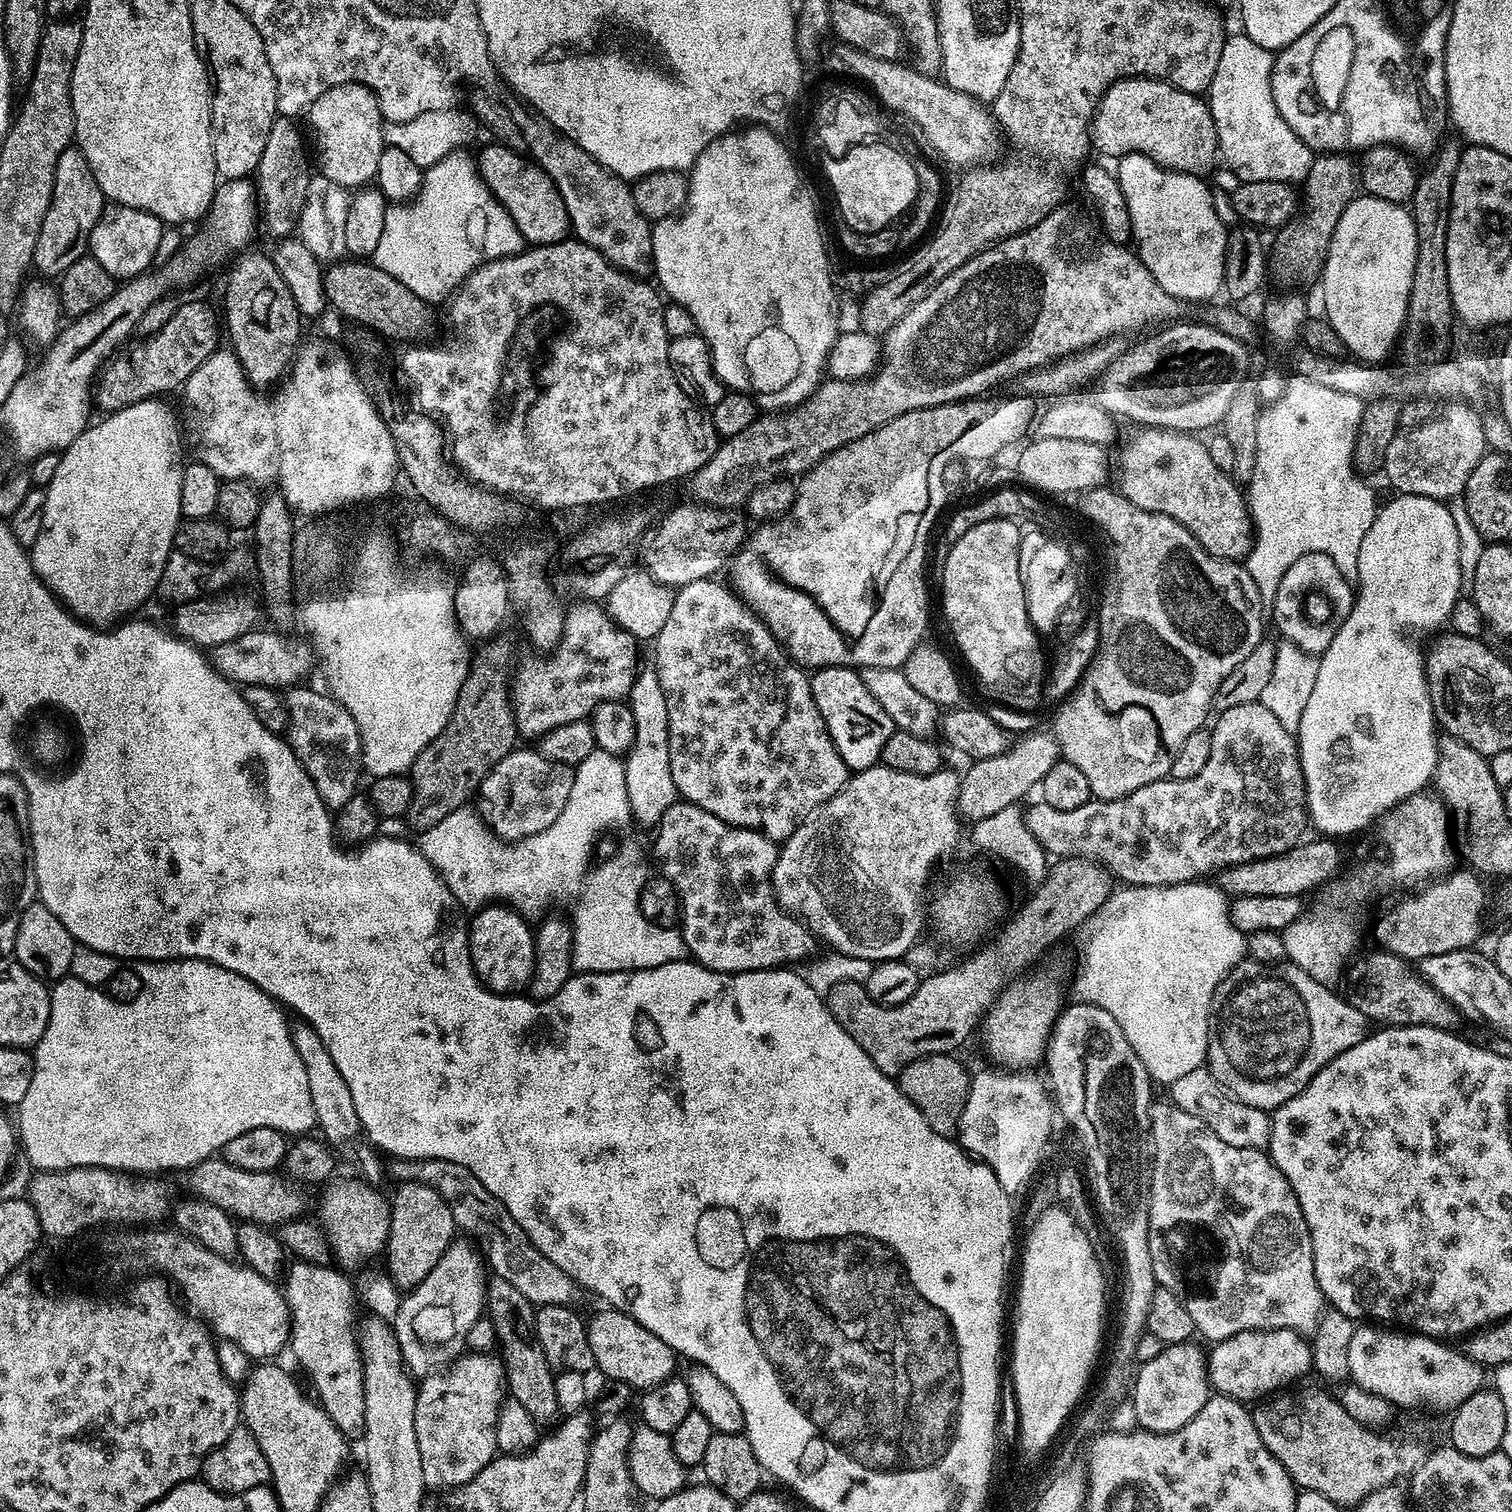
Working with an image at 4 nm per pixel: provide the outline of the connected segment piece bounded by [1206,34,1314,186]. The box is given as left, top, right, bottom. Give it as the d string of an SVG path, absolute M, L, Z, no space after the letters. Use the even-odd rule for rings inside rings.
M1229 35L1222 46L1222 58L1218 58L1218 70L1214 70L1214 78L1206 89L1206 103L1214 118L1219 155L1240 175L1238 177L1241 181L1265 180L1296 186L1304 182L1310 174L1314 152L1306 142L1302 142L1302 138L1298 138L1298 134L1294 134L1294 130L1290 130L1290 126L1286 126L1286 118L1282 118L1274 102L1273 59L1273 53L1258 46L1258 42L1254 42L1249 36Z

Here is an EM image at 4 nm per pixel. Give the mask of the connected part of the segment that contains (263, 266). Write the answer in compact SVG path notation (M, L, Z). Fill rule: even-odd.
M245 250L235 257L236 265L228 276L228 289L224 292L224 320L228 323L228 332L233 336L231 349L235 352L244 367L248 383L257 389L264 390L267 384L279 385L291 369L293 359L301 347L300 340L300 307L294 302L294 294L286 286L282 274L274 266L271 255L263 256L260 252Z

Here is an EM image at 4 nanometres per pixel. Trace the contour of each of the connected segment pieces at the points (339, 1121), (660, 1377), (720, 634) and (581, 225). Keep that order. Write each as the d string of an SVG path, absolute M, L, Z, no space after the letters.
M300 1022L291 1031L298 1054L301 1055L302 1062L306 1066L316 1123L319 1130L324 1131L323 1139L327 1141L334 1153L356 1160L357 1166L360 1167L359 1175L365 1181L376 1182L380 1176L379 1158L381 1159L381 1157L369 1147L362 1135L358 1110L354 1110L354 1098L350 1096L350 1086L346 1084L346 1078L338 1070L334 1058L328 1052L328 1047L322 1042L322 1038L318 1038L318 1034L310 1025Z
M611 1306L603 1309L593 1320L587 1321L588 1341L596 1359L596 1368L608 1375L609 1381L622 1380L635 1389L651 1390L673 1379L678 1353L658 1334L639 1324L627 1311Z
M709 578L679 585L675 589L674 606L670 606L670 618L666 618L666 623L662 625L662 630L654 641L656 647L654 667L662 682L662 690L666 694L666 710L670 726L670 774L674 774L677 793L687 803L702 806L702 810L722 818L722 822L733 824L735 828L754 828L774 841L783 842L794 834L794 830L798 830L798 826L805 818L811 816L817 808L821 808L830 798L834 798L834 794L844 789L850 779L850 769L846 766L846 762L842 762L826 730L822 714L814 702L809 673L790 659L771 628L752 608L726 584L724 586L718 581L719 579Z
M523 107L516 108L514 112L517 126L524 135L524 143L531 159L548 173L548 177L556 183L557 190L562 194L562 202L568 211L575 239L601 252L615 268L637 278L647 277L653 271L652 224L638 210L631 187L602 167L569 136L558 131L539 110Z

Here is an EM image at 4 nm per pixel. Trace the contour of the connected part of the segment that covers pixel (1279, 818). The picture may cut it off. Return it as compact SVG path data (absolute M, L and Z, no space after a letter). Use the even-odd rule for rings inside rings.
M1261 702L1226 708L1219 715L1221 715L1220 721L1214 726L1211 725L1210 728L1212 734L1210 762L1206 762L1206 766L1202 766L1202 770L1198 774L1194 774L1194 778L1186 778L1185 780L1173 780L1171 778L1155 780L1130 793L1129 796L1124 796L1120 800L1097 800L1093 798L1086 802L1086 806L1078 806L1078 810L1058 810L1049 804L1037 802L1033 806L1032 812L1030 808L1030 827L1042 847L1044 847L1045 853L1052 858L1081 856L1087 860L1095 860L1097 864L1107 868L1121 885L1151 890L1174 886L1175 884L1200 882L1205 878L1211 877L1208 876L1211 872L1219 874L1239 864L1245 864L1251 860L1270 858L1271 856L1289 852L1291 848L1295 848L1297 844L1305 839L1304 831L1309 831L1310 828L1308 795L1306 794L1304 775L1302 774L1300 747L1296 745L1295 735Z

